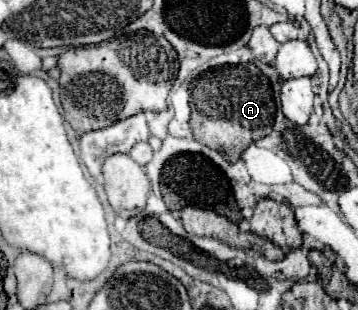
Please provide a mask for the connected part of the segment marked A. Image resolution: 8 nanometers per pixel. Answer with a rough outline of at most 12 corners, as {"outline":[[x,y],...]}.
{"outline":[[255,64],[203,72],[191,88],[195,140],[237,162],[275,120]]}

